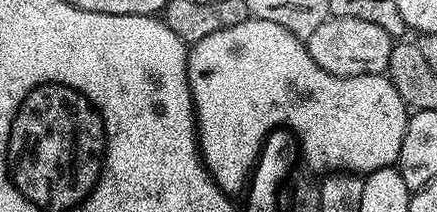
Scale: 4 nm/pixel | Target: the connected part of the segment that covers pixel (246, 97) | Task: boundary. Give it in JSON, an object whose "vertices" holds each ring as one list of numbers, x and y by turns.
{"vertices":[[253,17,238,22,231,22,216,33,208,33,204,41,196,41,186,57,188,85,198,125,198,150,206,172,225,195,237,196,237,191,239,194,247,186,263,141,279,129,289,129,298,138,300,155,306,158,311,172,353,173,365,177,371,171,397,164,400,145,404,145,408,108,389,77,385,74,333,75,312,61,305,42,288,33,284,25]]}

